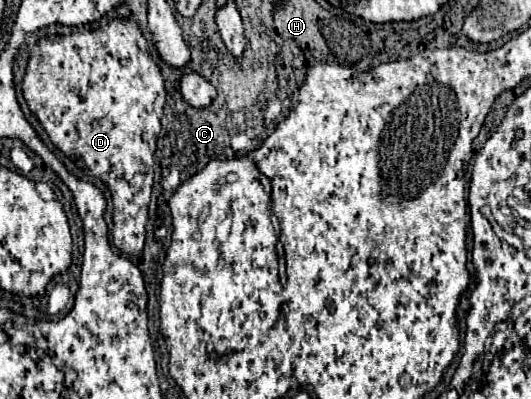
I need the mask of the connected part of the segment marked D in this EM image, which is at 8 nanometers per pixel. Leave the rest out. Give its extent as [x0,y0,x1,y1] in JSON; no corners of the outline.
[23,18,165,256]

